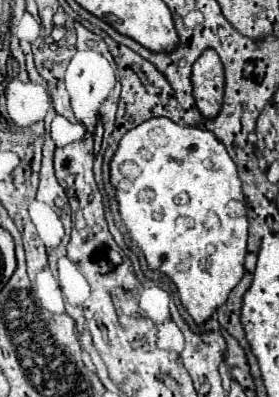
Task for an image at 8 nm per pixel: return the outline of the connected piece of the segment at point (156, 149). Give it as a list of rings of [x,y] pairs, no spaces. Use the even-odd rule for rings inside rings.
[[[156,117],[132,131],[128,131],[110,165],[110,181],[116,189],[116,199],[120,205],[120,215],[130,231],[130,237],[144,251],[150,269],[166,273],[178,287],[180,301],[200,325],[204,323],[230,295],[230,291],[240,283],[244,275],[248,221],[246,203],[242,195],[242,183],[236,173],[236,165],[230,159],[224,145],[210,133],[198,127],[186,127],[182,123],[172,123],[170,119]],[[188,193],[190,203],[178,205],[176,197]]]

